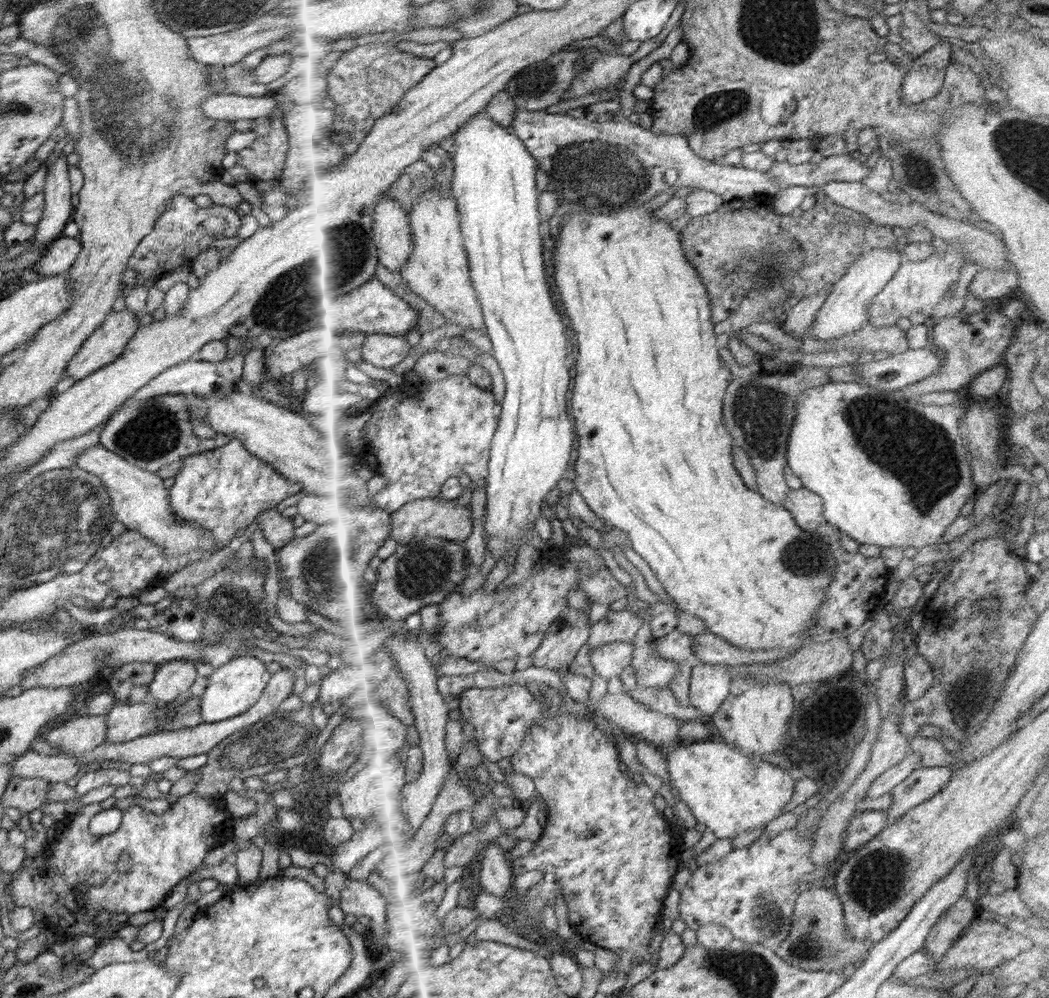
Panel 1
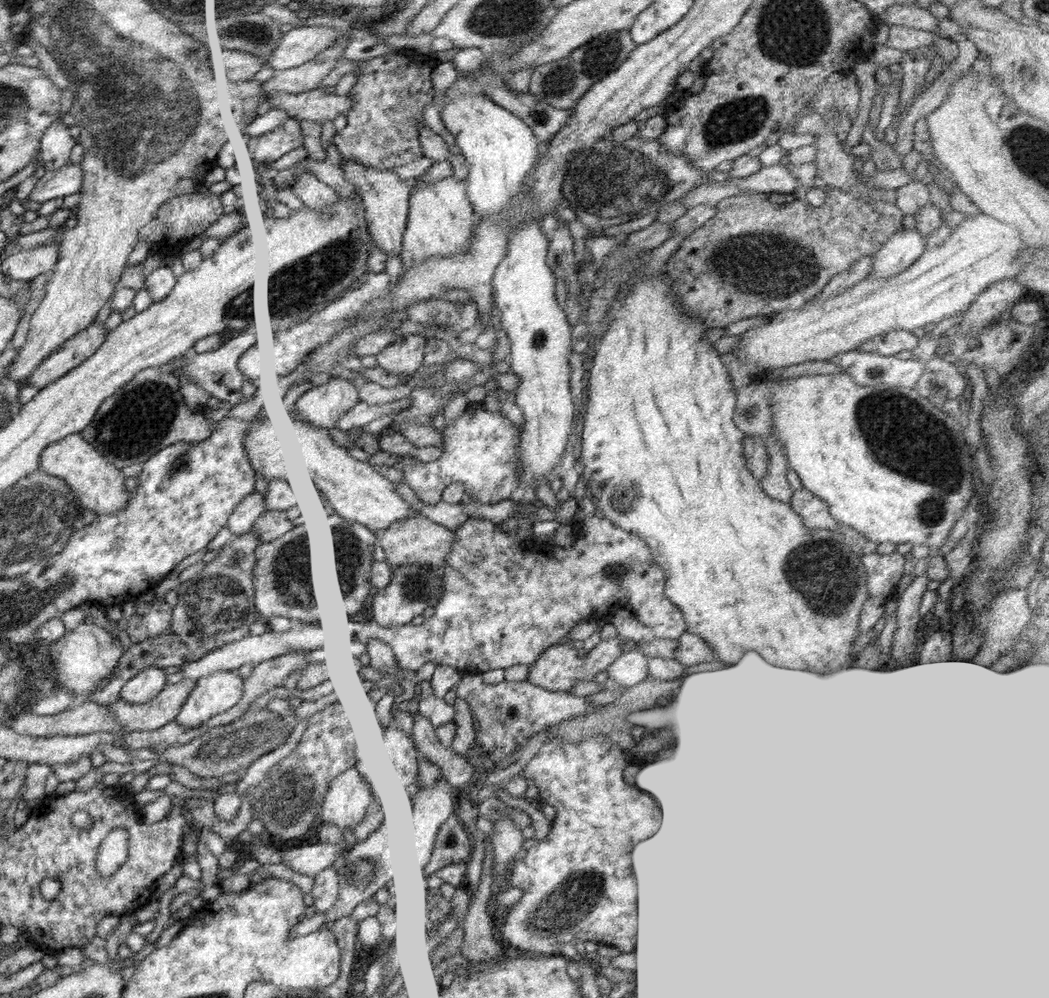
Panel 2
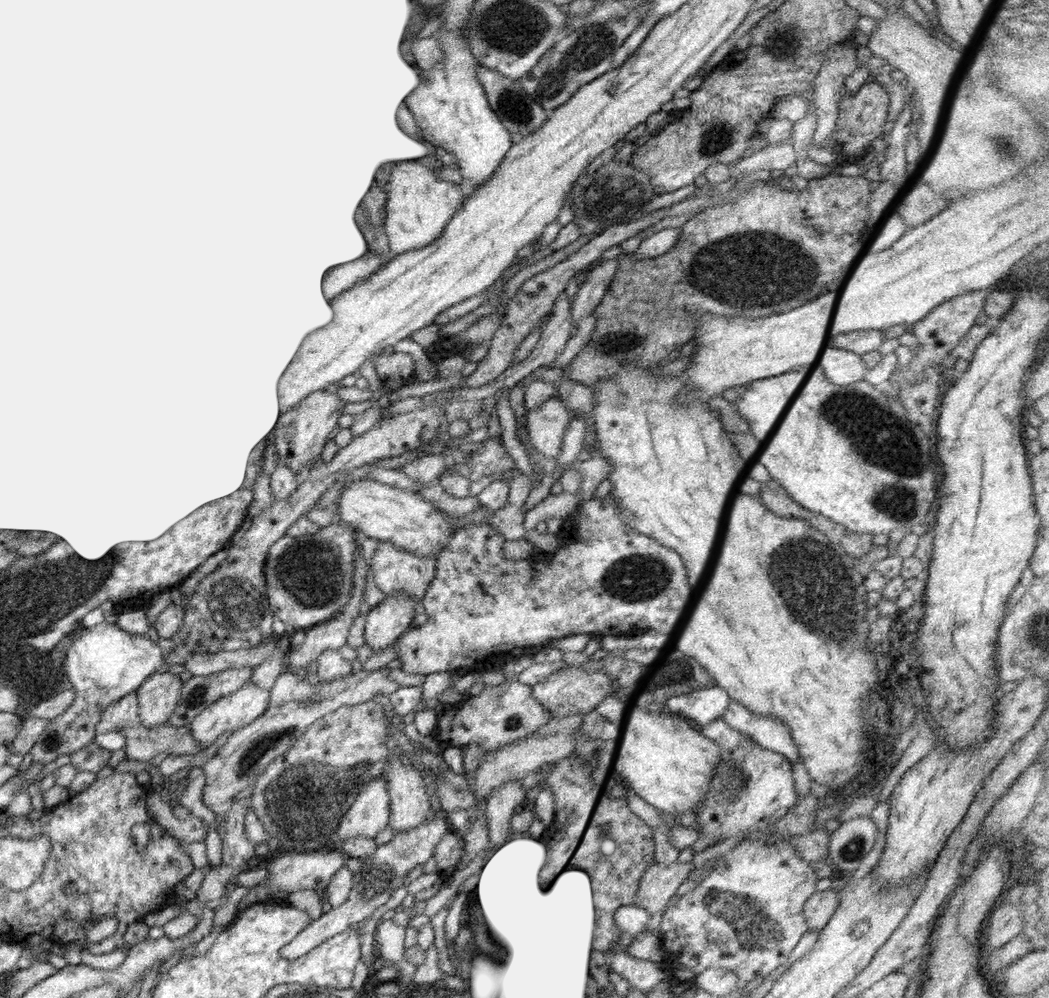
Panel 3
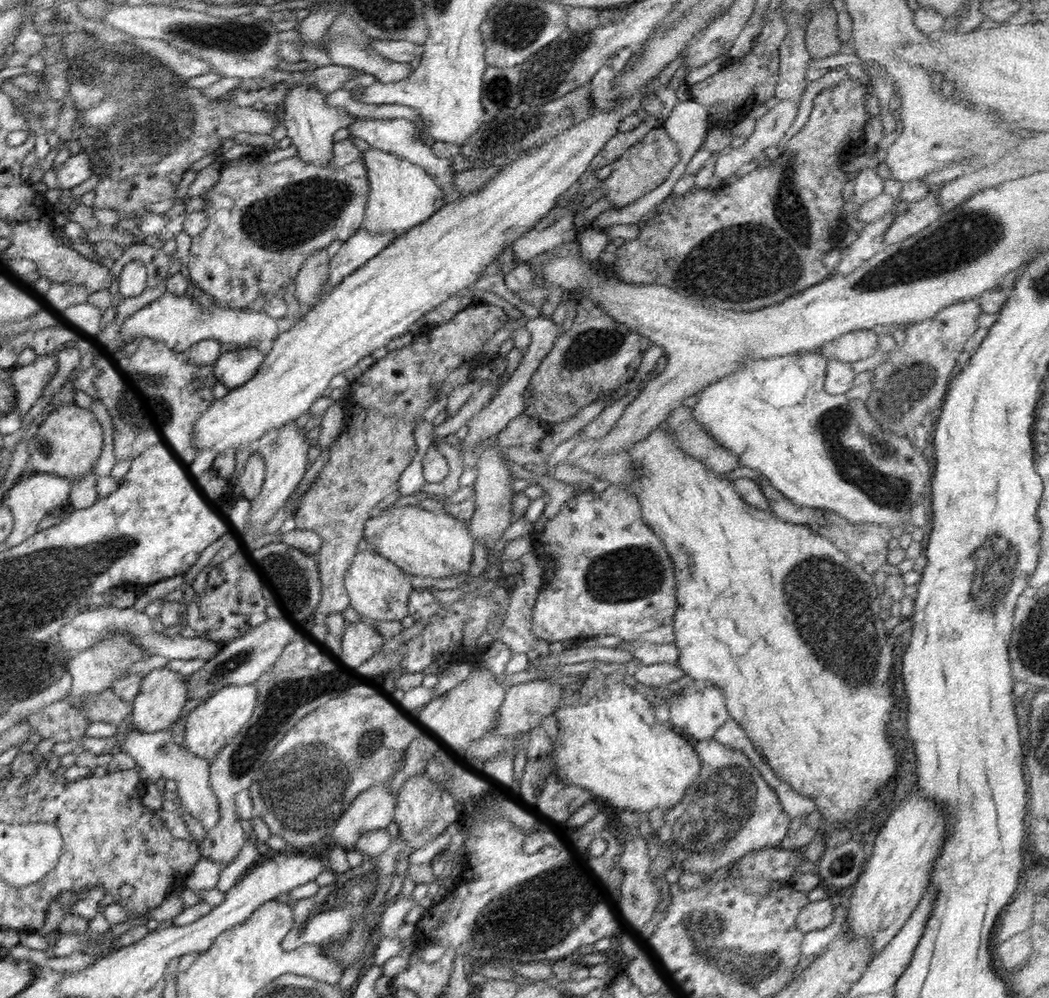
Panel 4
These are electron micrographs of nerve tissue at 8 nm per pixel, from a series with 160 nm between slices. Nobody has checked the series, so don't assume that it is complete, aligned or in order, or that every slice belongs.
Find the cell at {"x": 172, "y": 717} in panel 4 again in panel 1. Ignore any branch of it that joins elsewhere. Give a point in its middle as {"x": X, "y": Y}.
{"x": 173, "y": 678}

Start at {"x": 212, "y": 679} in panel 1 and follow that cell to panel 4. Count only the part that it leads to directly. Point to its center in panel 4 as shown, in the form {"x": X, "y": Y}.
{"x": 208, "y": 729}

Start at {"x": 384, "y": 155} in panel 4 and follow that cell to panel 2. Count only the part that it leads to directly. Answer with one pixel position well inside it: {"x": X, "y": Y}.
{"x": 441, "y": 221}

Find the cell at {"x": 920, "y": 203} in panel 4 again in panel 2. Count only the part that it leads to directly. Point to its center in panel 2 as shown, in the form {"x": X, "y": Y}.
{"x": 901, "y": 250}

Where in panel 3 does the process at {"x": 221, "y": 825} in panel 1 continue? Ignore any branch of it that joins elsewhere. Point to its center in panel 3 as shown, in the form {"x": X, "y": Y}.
{"x": 91, "y": 845}

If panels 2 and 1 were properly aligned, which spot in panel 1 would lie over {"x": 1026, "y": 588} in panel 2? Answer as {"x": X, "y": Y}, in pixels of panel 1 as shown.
{"x": 1015, "y": 583}

